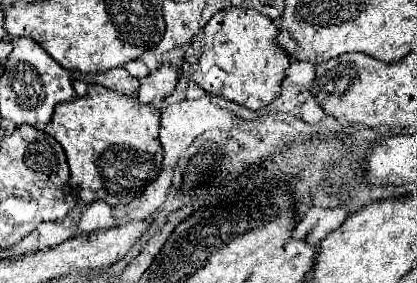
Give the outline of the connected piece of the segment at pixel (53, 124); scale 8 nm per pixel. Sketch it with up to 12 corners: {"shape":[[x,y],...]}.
{"shape":[[91,83],[55,107],[85,203],[137,199],[161,171],[151,103]]}

